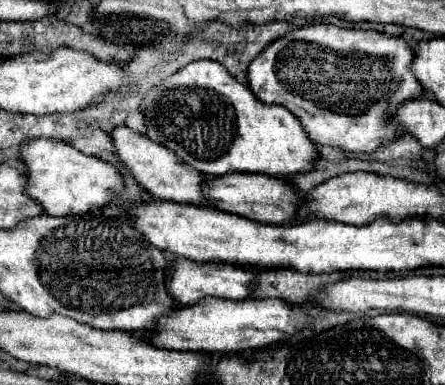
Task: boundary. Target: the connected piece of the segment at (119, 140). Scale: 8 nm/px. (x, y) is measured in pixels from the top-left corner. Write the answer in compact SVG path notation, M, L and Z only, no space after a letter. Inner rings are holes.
M120 125L112 129L110 133L112 147L116 157L126 165L126 169L136 177L136 181L156 199L170 199L170 201L188 201L194 205L204 203L204 193L202 193L202 181L204 175L180 161L170 149L164 149L160 143L152 143L146 135L132 131L126 125Z

